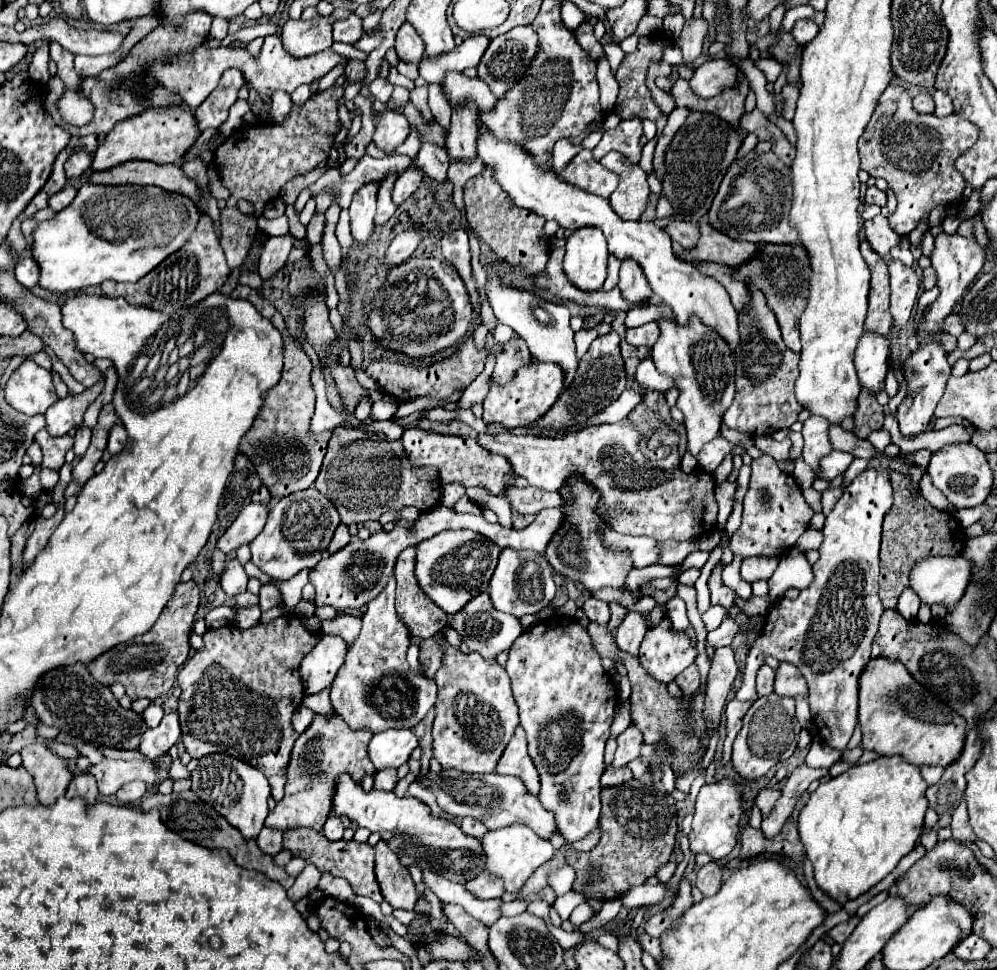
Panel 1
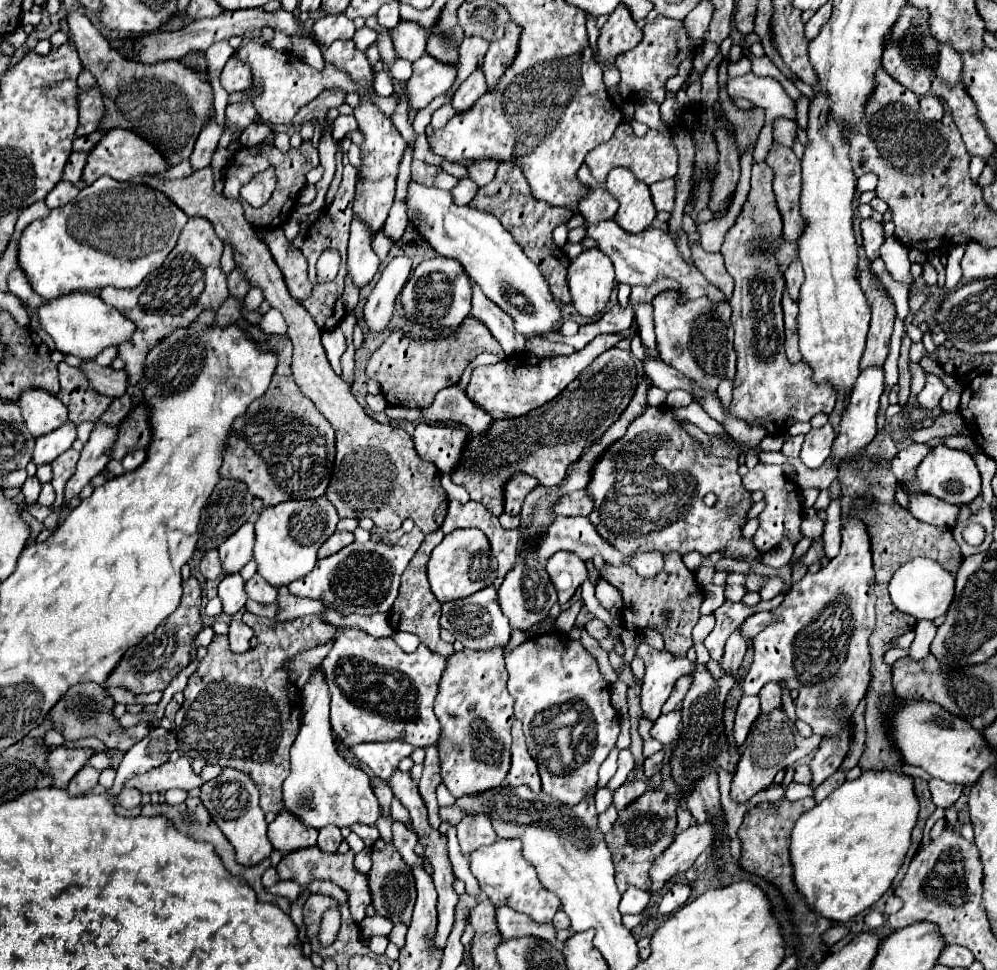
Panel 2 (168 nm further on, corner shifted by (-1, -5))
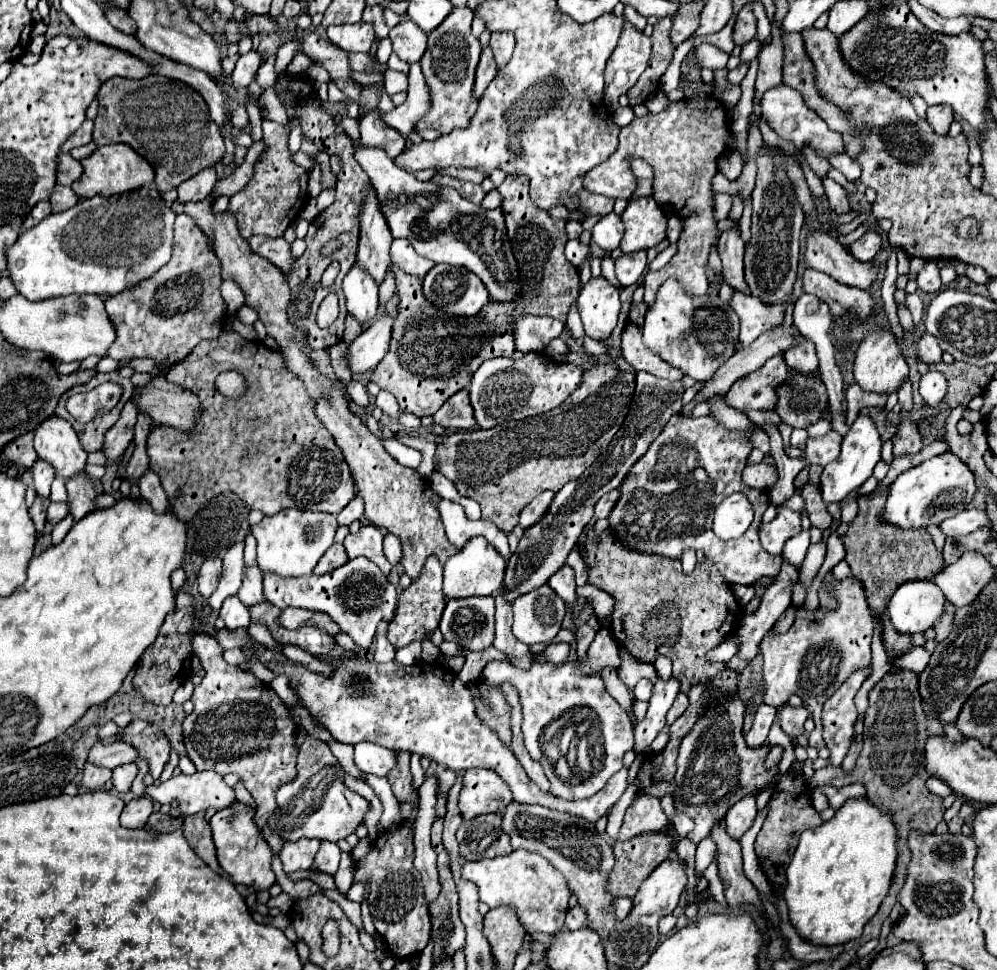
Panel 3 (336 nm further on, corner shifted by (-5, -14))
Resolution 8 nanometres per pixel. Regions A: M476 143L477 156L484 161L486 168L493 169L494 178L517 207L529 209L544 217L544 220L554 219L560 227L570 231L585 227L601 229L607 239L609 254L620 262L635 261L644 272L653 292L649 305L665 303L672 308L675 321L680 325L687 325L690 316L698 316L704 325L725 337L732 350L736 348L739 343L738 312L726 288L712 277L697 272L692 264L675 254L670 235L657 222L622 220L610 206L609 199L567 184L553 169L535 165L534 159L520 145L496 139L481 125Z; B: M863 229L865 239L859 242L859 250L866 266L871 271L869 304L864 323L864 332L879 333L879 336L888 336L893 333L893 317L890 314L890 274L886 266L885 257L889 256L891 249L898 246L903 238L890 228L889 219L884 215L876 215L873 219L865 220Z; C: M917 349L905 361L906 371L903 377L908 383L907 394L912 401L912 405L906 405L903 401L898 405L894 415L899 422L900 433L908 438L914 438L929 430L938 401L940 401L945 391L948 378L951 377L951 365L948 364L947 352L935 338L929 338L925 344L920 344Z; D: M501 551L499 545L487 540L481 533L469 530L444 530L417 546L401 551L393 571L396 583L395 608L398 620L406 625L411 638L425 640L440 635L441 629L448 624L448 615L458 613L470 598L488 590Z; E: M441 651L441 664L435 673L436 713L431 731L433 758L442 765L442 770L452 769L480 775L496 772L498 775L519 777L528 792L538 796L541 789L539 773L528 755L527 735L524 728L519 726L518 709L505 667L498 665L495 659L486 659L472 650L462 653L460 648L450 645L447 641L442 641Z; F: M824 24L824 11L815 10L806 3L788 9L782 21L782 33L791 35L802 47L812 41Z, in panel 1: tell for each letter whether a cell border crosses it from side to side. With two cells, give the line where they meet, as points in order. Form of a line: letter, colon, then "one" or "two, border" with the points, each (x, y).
A: one
B: two, border (864, 240), (879, 256), (884, 258)
C: one
D: two, border (415, 546), (415, 579), (421, 590), (448, 614)
E: two, border (518, 725), (513, 730), (511, 738), (499, 757), (495, 771)
F: two, border (819, 27), (811, 18), (804, 17), (800, 18), (793, 25), (790, 34)

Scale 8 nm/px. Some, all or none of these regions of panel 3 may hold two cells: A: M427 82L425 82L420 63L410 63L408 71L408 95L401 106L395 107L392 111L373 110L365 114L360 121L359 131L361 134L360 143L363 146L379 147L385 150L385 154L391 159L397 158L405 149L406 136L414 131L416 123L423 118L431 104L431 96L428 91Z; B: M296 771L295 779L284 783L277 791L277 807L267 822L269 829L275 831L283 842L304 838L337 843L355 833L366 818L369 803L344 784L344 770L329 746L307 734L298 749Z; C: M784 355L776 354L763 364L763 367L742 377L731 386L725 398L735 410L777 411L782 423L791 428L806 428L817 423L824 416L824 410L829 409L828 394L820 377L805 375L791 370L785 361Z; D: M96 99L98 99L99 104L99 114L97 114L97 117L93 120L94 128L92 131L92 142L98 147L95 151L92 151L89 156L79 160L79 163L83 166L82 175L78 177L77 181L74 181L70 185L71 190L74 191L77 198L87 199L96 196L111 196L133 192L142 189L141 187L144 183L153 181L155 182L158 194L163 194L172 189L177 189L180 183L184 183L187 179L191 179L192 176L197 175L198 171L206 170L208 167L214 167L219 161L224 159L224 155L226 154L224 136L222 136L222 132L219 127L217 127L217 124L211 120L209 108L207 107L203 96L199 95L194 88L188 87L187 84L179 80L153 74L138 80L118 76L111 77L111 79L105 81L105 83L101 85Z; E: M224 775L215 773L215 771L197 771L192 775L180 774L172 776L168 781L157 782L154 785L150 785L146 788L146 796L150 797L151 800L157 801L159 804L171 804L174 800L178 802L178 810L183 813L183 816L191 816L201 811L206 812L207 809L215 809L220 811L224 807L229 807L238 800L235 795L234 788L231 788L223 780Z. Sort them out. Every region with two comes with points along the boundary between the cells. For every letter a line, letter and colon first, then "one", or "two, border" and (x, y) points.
A: two, border (378, 109), (377, 112), (381, 119), (388, 126), (393, 127), (405, 136)
B: one
C: two, border (792, 370), (789, 379), (784, 381), (776, 390), (777, 403), (774, 409)
D: two, border (98, 146), (111, 142), (125, 142), (149, 163), (154, 171), (154, 180)
E: one

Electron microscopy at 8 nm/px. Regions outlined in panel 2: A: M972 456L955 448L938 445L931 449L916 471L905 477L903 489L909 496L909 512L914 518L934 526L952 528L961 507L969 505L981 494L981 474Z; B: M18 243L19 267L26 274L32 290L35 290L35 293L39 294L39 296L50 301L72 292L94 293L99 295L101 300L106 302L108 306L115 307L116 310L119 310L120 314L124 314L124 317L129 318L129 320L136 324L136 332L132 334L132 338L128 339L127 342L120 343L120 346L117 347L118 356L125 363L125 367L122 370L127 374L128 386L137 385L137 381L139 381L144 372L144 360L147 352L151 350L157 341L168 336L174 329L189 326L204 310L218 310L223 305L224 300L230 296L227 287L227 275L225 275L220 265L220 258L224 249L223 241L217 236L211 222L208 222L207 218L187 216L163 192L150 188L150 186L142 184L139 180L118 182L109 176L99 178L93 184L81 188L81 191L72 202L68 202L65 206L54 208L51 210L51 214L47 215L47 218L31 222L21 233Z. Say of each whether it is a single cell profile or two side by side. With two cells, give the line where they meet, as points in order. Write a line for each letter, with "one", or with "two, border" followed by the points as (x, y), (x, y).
A: two, border (904, 486), (918, 492), (926, 492), (960, 507)
B: two, border (190, 217), (167, 257), (138, 285), (131, 288), (106, 286), (96, 293)

